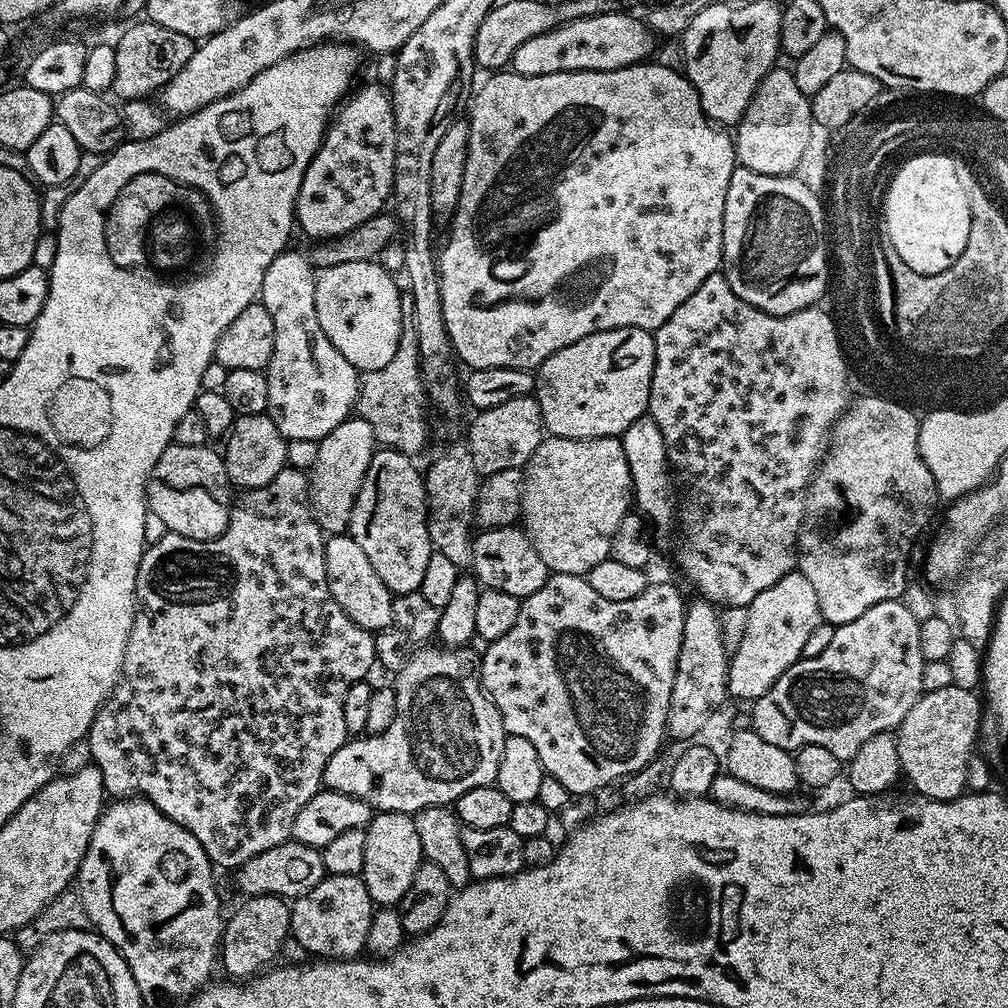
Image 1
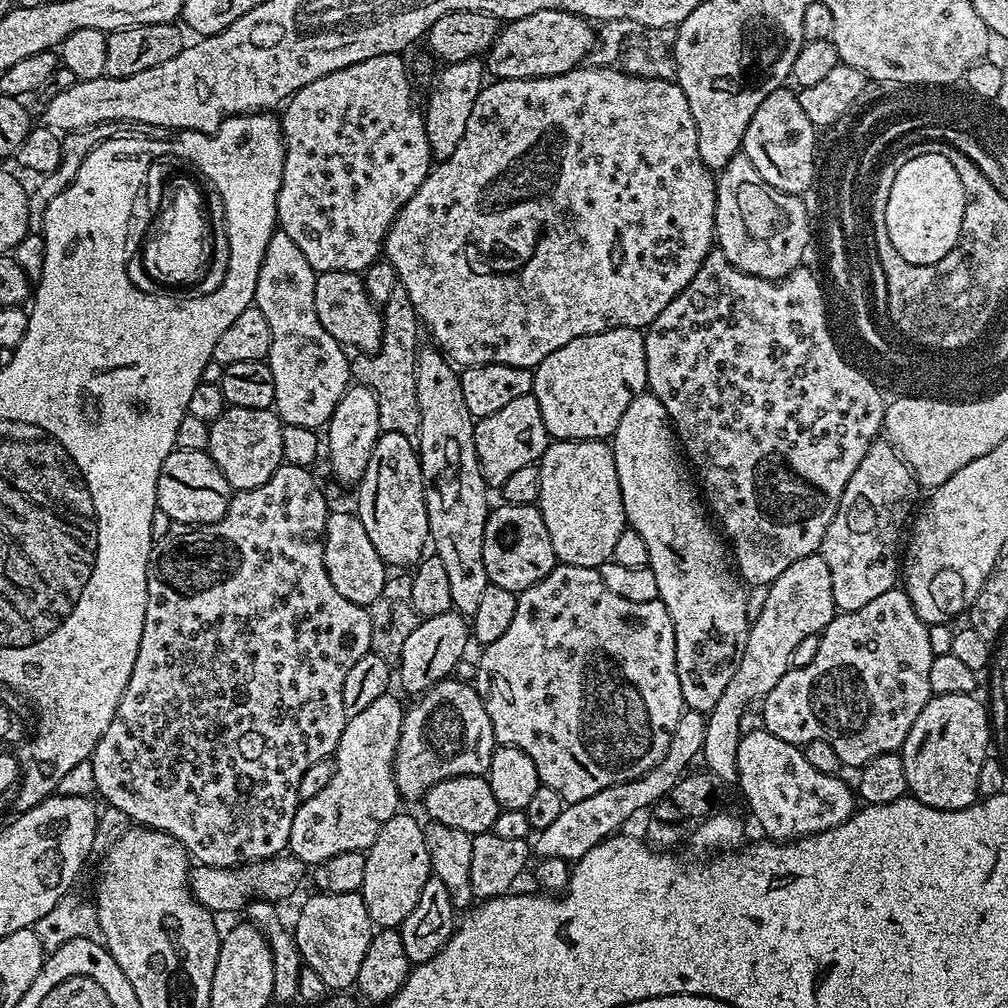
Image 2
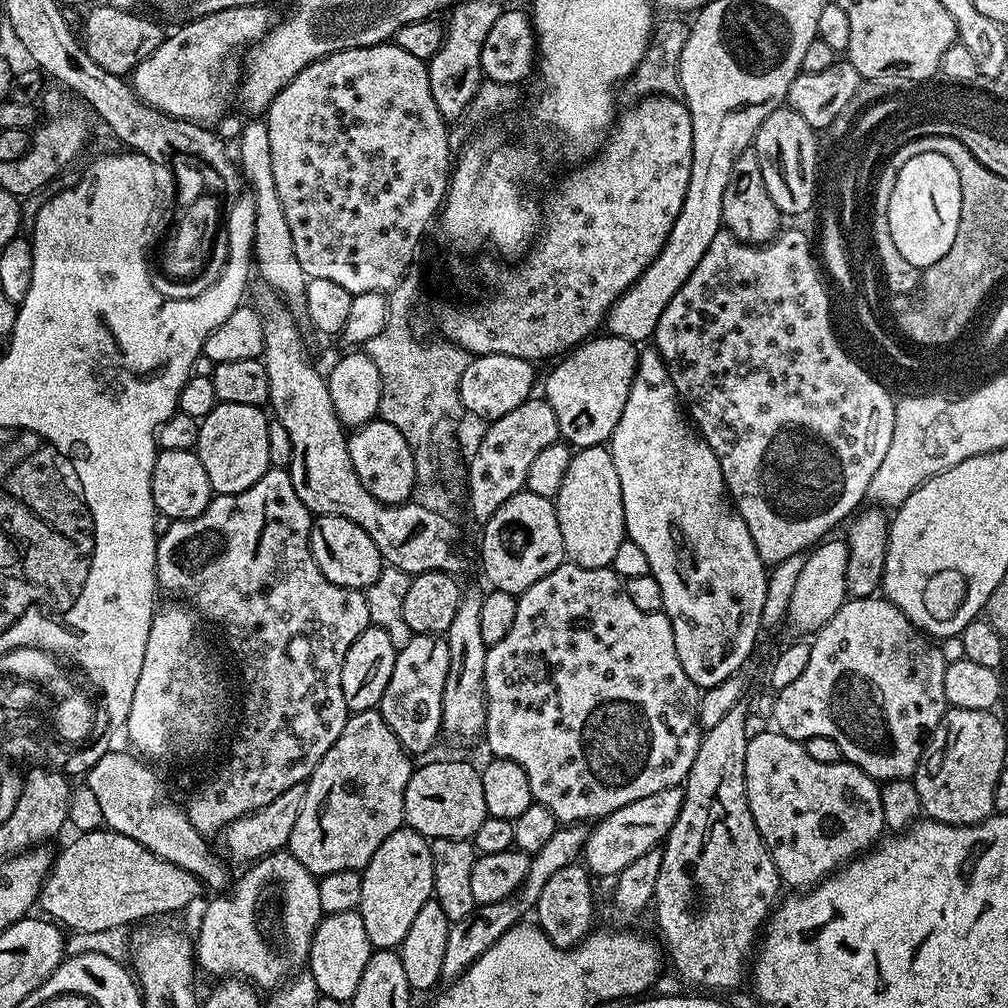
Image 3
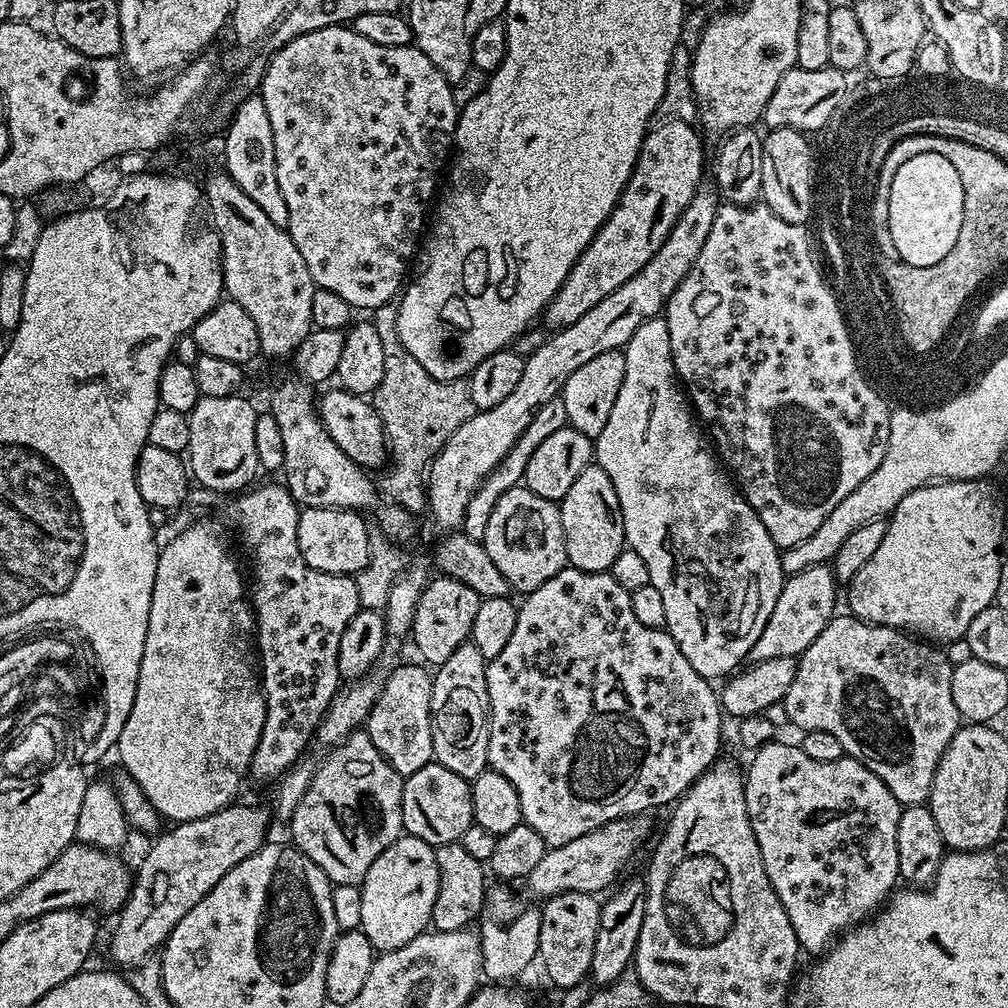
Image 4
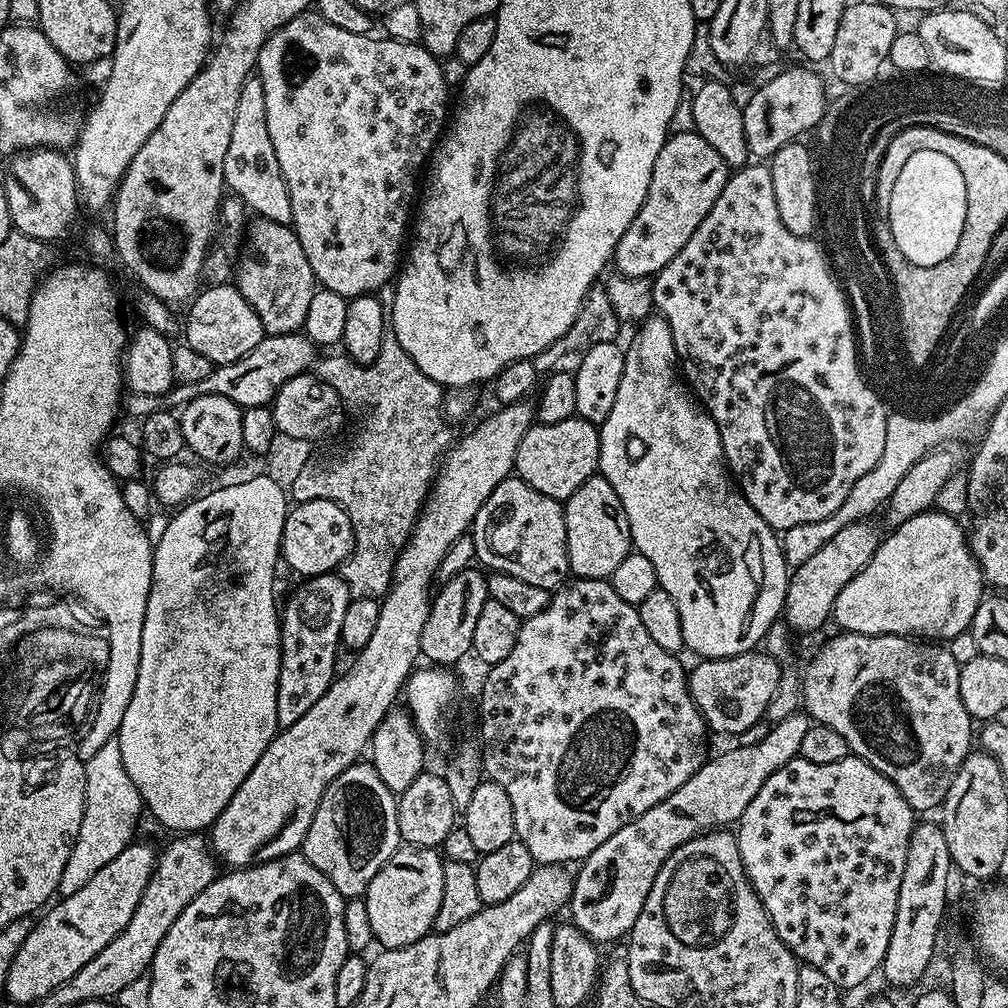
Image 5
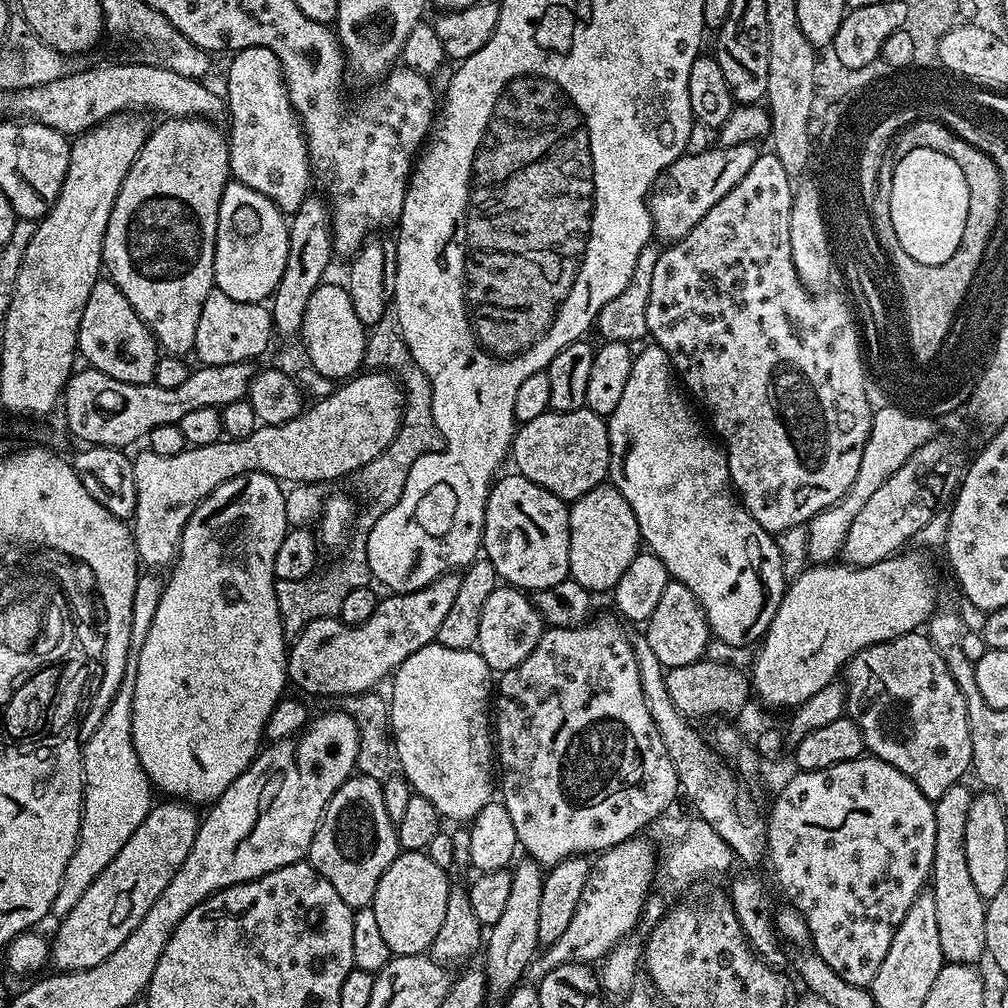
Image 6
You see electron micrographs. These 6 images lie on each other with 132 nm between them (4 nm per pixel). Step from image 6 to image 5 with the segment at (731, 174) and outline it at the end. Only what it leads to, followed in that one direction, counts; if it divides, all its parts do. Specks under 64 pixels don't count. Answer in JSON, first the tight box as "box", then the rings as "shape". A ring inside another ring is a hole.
{"box":[615,131,729,277],"shape":[[[695,131],[669,135],[662,150],[658,150],[648,193],[616,247],[615,271],[622,276],[655,277],[690,242],[690,234],[698,230],[702,218],[718,202],[729,175],[728,163],[706,138]]]}

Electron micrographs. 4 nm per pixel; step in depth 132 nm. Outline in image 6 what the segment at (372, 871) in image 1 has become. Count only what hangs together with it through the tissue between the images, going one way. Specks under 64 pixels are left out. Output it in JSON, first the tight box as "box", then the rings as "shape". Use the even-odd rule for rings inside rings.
{"box":[370,850,450,956],"shape":[[[424,850],[401,851],[394,862],[390,862],[378,882],[378,890],[374,890],[370,907],[374,910],[374,919],[378,921],[378,931],[393,956],[422,956],[431,949],[446,915],[450,887],[448,875]]]}

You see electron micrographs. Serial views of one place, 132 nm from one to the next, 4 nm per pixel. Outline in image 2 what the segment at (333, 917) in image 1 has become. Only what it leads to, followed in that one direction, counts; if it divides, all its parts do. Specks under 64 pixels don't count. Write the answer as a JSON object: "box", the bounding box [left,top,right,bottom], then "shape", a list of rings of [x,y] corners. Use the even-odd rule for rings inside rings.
{"box":[294,892,374,989],"shape":[[[316,892],[300,908],[300,917],[296,920],[294,935],[300,951],[300,959],[310,970],[318,970],[318,978],[322,978],[325,989],[352,988],[358,978],[358,969],[362,967],[362,958],[366,958],[366,950],[370,946],[370,938],[374,925],[366,910],[366,902],[360,892],[354,894],[326,894]]]}

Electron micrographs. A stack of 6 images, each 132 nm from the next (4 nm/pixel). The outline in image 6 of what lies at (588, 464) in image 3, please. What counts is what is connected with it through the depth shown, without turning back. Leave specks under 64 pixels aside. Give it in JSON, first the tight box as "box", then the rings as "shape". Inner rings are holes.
{"box":[568,483,642,594],"shape":[[[611,483],[599,484],[594,490],[582,494],[582,498],[571,501],[568,509],[570,518],[570,562],[568,570],[571,579],[578,581],[583,588],[593,594],[607,593],[616,587],[618,578],[626,571],[626,566],[634,562],[637,552],[641,551],[642,541],[638,530],[638,518],[634,518],[634,510],[630,510],[630,502],[622,498],[622,494]]]}

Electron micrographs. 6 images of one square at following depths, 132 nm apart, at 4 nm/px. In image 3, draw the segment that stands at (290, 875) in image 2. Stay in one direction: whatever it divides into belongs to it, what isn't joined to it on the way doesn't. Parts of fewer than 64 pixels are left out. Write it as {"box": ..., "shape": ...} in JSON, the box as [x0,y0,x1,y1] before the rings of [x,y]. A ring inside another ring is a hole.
{"box":[38,830,202,932],"shape":[[[97,830],[73,835],[73,840],[59,853],[55,853],[52,868],[40,888],[38,908],[45,917],[73,932],[93,932],[94,930],[114,930],[124,928],[135,920],[147,916],[164,916],[167,912],[180,912],[188,908],[202,893],[200,880],[194,874],[158,858],[146,846],[126,838],[111,830]]]}

